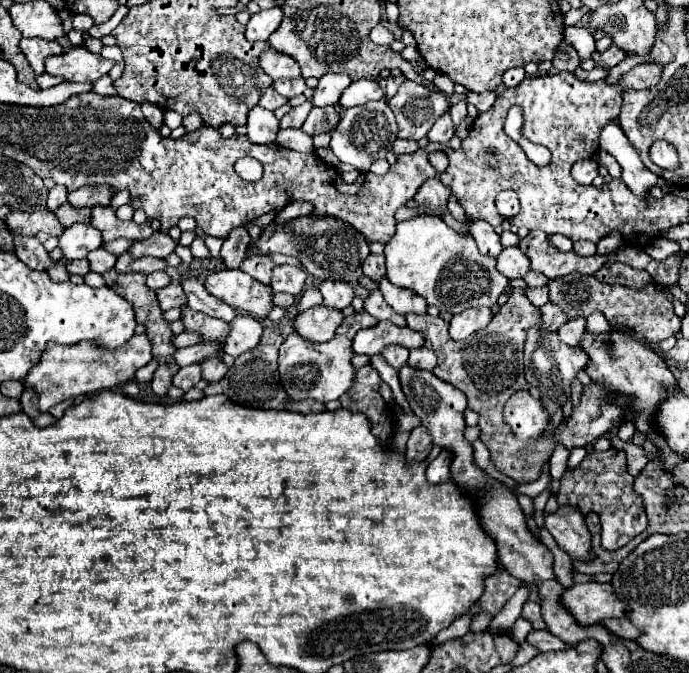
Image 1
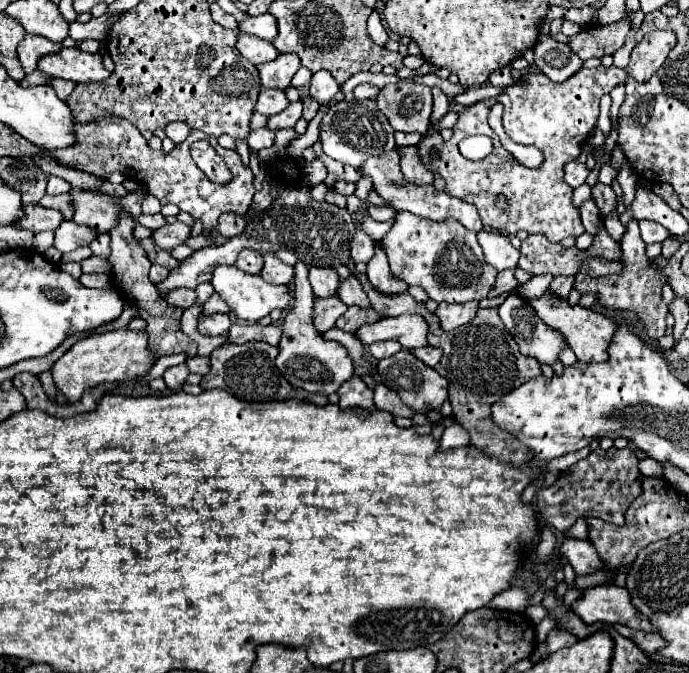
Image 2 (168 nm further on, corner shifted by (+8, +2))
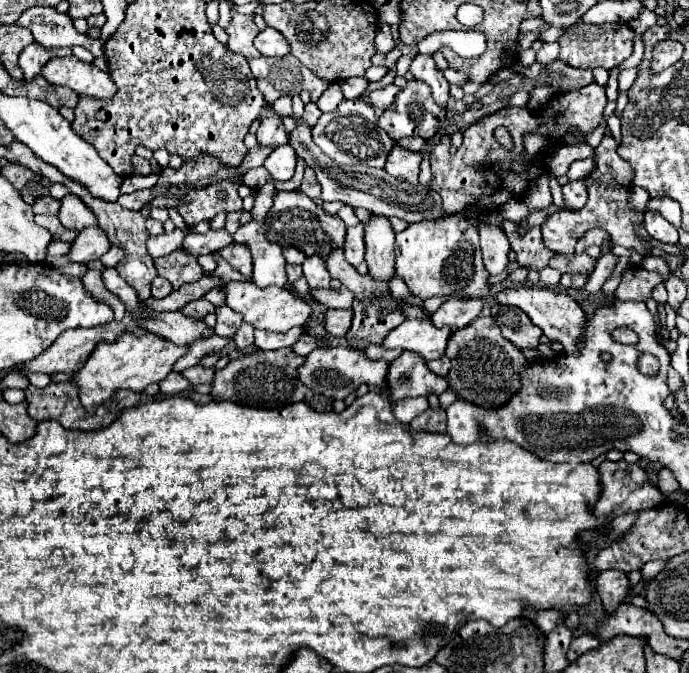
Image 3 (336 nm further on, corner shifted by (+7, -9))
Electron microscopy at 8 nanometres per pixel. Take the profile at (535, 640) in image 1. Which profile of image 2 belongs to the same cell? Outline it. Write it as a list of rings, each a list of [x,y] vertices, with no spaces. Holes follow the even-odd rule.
[[[557,627],[557,629],[553,629],[551,633],[549,633],[549,637],[547,637],[547,649],[551,651],[551,653],[555,653],[557,649],[563,649],[563,647],[571,647],[571,645],[575,645],[579,639],[573,635],[573,633],[569,633],[567,629],[561,629],[561,627]]]

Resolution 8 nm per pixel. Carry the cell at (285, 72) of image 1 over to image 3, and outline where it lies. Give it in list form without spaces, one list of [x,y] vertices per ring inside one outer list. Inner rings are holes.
[[[232,12],[232,22],[226,26],[226,32],[230,36],[228,48],[232,52],[242,54],[244,58],[256,58],[256,56],[260,56],[260,52],[252,44],[254,36],[258,36],[258,32],[260,32],[258,26],[254,24],[252,16],[244,16],[244,14]]]

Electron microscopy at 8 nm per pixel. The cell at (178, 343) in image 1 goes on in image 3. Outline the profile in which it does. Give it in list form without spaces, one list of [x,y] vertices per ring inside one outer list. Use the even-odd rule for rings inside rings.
[[[222,304],[222,306],[216,306],[216,316],[218,316],[218,324],[216,324],[216,332],[218,336],[226,336],[226,338],[232,338],[238,328],[242,326],[242,316],[238,312],[234,312],[230,306]]]

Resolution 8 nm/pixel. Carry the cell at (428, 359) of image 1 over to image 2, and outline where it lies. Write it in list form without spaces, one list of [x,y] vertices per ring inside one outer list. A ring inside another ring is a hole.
[[[427,345],[427,347],[421,347],[421,349],[413,349],[413,355],[417,357],[417,359],[421,359],[423,363],[427,363],[429,367],[435,367],[437,363],[439,363],[439,359],[441,359],[441,349],[439,347],[431,347],[431,345]]]

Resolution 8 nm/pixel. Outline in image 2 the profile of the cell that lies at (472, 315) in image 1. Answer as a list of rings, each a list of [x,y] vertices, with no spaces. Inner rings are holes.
[[[469,301],[469,303],[461,303],[461,305],[439,303],[439,307],[437,307],[435,313],[441,319],[441,327],[445,331],[451,331],[451,329],[457,329],[461,325],[467,325],[475,317],[477,309],[479,309],[477,301]]]

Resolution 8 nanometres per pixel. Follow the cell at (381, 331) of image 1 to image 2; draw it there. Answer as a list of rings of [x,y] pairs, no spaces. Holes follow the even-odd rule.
[[[403,313],[399,317],[385,317],[373,325],[363,325],[357,331],[357,337],[363,343],[375,343],[385,339],[399,341],[405,349],[425,347],[427,345],[427,321],[415,313]]]

